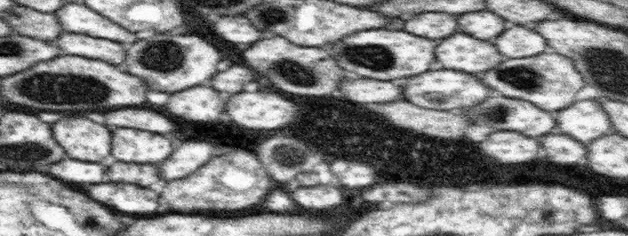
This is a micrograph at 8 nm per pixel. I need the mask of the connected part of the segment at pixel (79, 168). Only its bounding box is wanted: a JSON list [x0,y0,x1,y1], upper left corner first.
[48,158,110,184]

